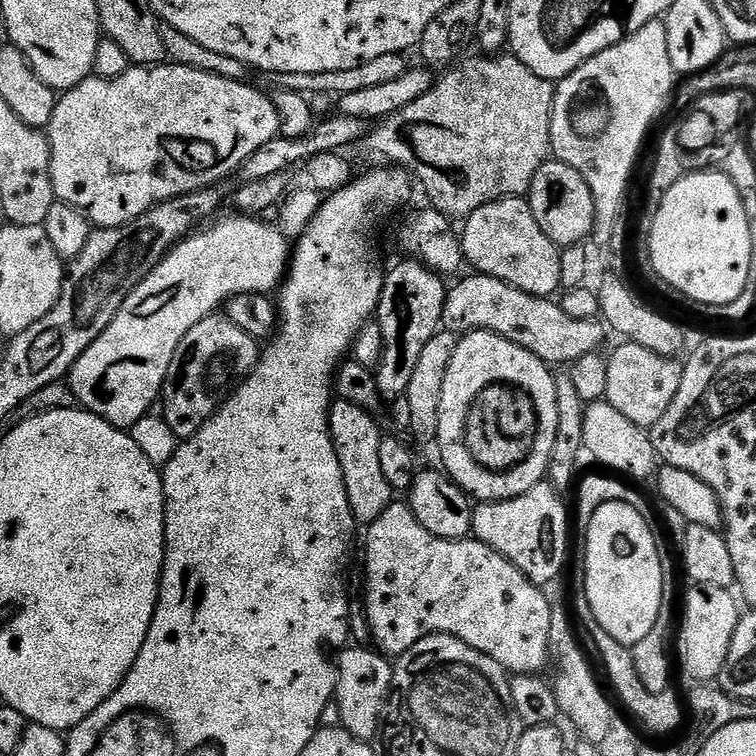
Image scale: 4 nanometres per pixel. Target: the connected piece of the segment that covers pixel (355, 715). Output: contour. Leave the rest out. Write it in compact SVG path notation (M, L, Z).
M368 646L348 648L338 659L335 701L340 711L342 727L354 738L369 742L377 739L382 728L382 717L386 711L386 701L392 690L392 669L389 657Z

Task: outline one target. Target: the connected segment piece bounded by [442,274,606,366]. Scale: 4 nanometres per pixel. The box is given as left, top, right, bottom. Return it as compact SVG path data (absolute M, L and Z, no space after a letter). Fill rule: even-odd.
M468 274L465 280L460 280L456 285L447 289L444 297L444 318L443 327L447 331L457 334L467 334L469 332L493 332L534 354L537 358L544 361L549 366L564 364L570 366L578 358L586 354L597 351L604 340L606 328L603 323L596 320L579 320L570 318L566 310L560 308L555 299L545 298L543 296L531 296L498 278L490 278L479 274Z

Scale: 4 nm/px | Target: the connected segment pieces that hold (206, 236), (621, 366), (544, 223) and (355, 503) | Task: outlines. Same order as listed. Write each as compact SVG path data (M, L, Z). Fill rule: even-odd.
M243 214L231 215L221 215L219 218L213 219L207 226L193 231L185 236L176 247L171 248L162 258L162 262L158 262L158 266L154 266L154 270L150 270L150 274L146 274L146 278L142 278L142 282L138 282L138 286L129 294L126 302L122 302L118 314L114 314L114 322L110 322L110 326L106 326L106 330L102 330L99 338L74 362L72 371L66 377L66 383L76 396L79 407L92 412L96 416L101 416L106 422L113 424L115 428L131 430L140 419L153 411L152 403L155 400L157 403L161 399L166 374L170 370L170 362L174 362L174 350L178 350L178 342L182 342L182 338L186 338L186 334L190 334L190 330L194 330L194 326L198 326L198 322L202 322L202 318L219 313L228 301L234 299L235 296L272 294L279 289L290 263L290 240L283 235L279 227L272 225L271 228L270 225L263 224L265 222L263 219Z
M620 342L608 356L606 399L614 410L618 410L618 414L630 418L630 422L639 428L651 430L658 418L670 410L670 402L674 402L674 394L678 394L683 373L679 359L654 354L654 350L646 350L646 346Z
M549 158L538 174L534 174L534 182L526 199L546 238L550 238L561 249L583 245L584 239L593 235L596 226L594 194L590 194L586 178L582 178L574 166L566 166L558 159Z
M336 402L328 411L328 425L334 450L338 454L338 466L342 466L342 478L346 482L346 498L350 502L350 510L361 525L372 524L382 518L382 514L386 514L386 510L394 502L390 482L386 482L382 475L381 458L378 454L382 433L377 419L357 405Z

